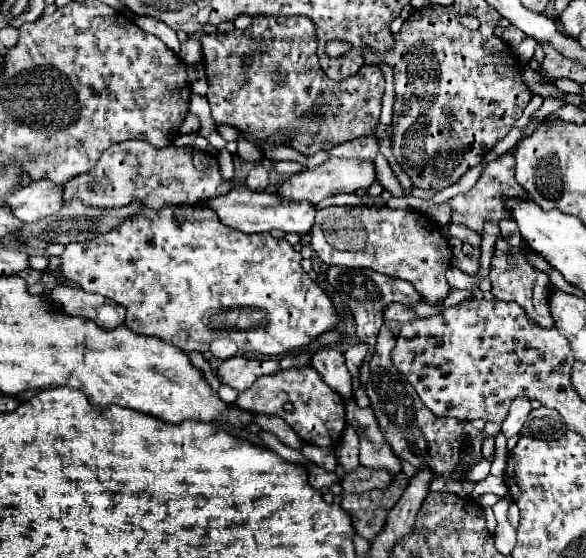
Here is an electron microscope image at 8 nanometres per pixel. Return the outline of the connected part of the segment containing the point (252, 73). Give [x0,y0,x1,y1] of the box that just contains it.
[199,19,385,155]

